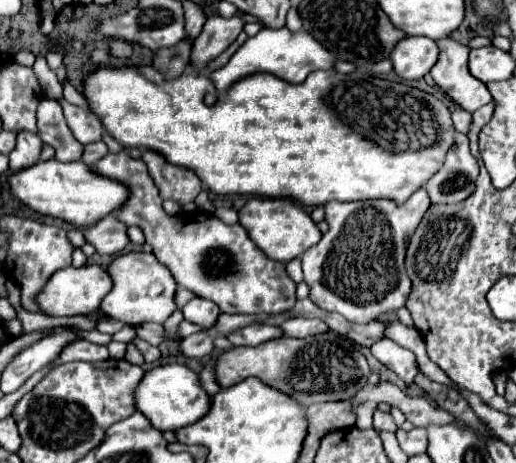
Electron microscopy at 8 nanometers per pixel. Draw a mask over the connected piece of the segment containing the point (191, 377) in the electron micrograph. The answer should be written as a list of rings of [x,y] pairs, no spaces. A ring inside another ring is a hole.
[[[179,363],[161,365],[147,371],[139,381],[139,385],[135,387],[133,399],[137,411],[143,413],[151,421],[151,425],[159,431],[167,431],[167,429],[177,431],[179,427],[191,425],[199,417],[203,417],[203,413],[207,413],[209,407],[209,395],[201,389],[197,375],[189,367]]]

